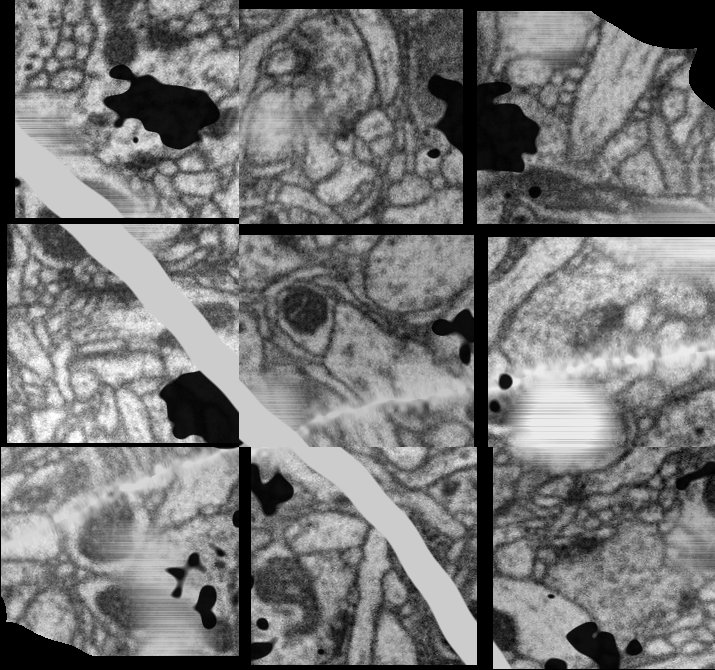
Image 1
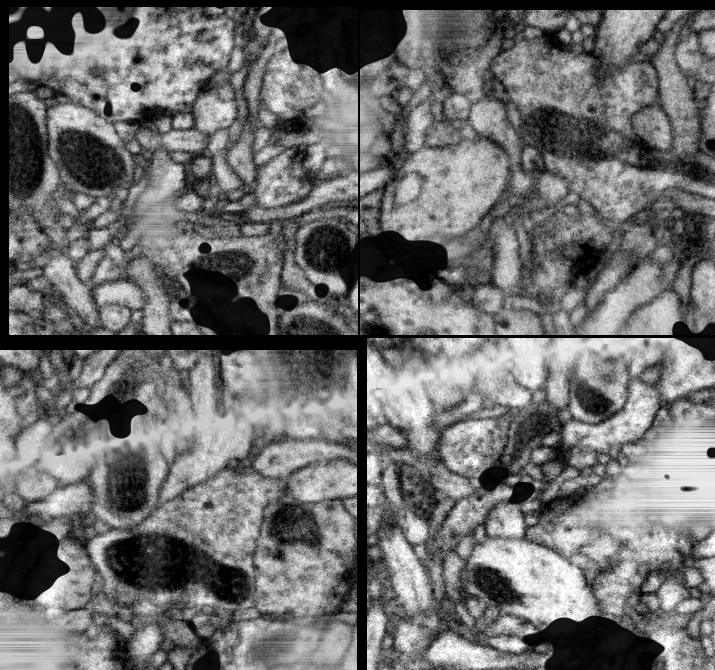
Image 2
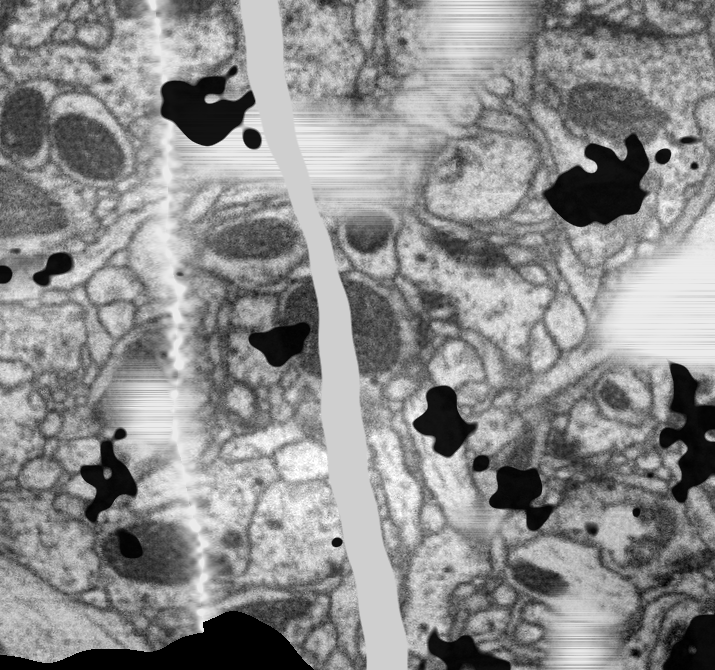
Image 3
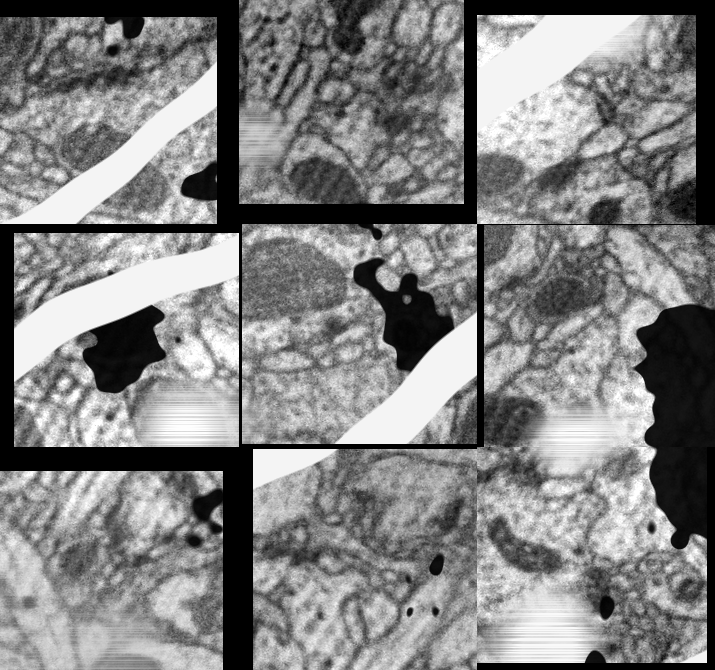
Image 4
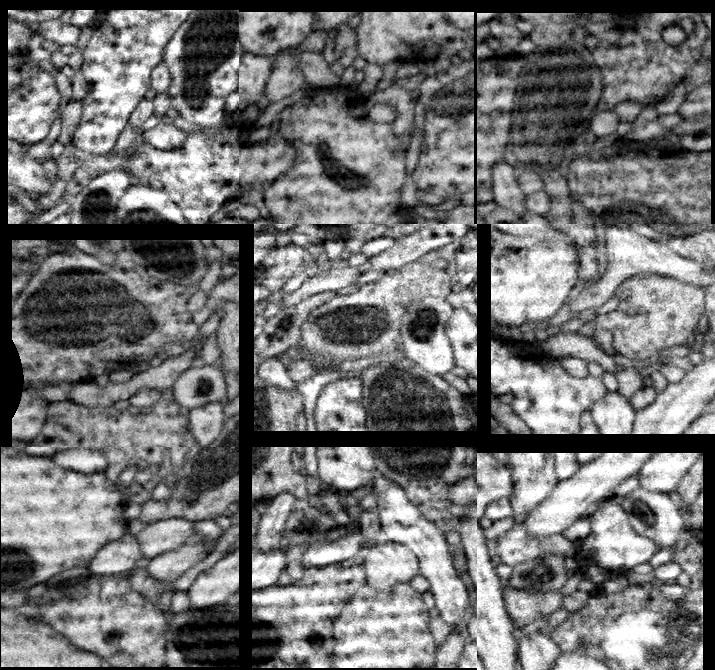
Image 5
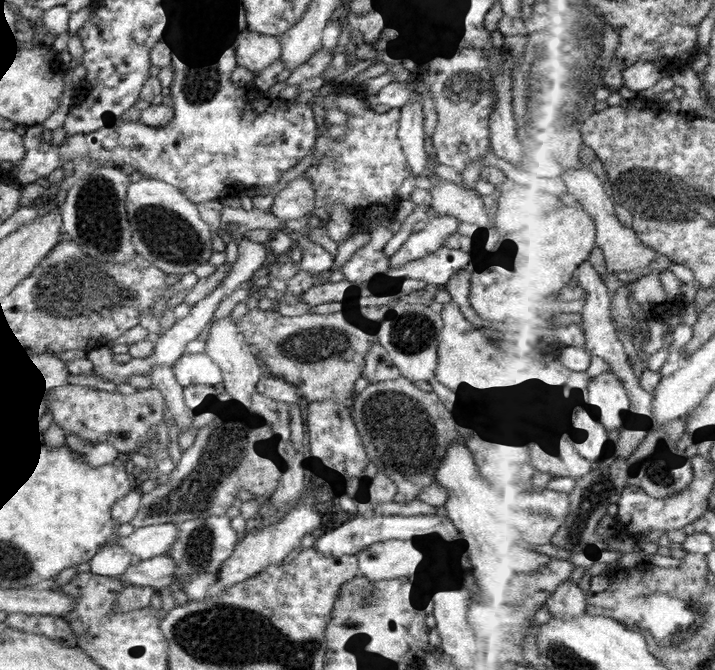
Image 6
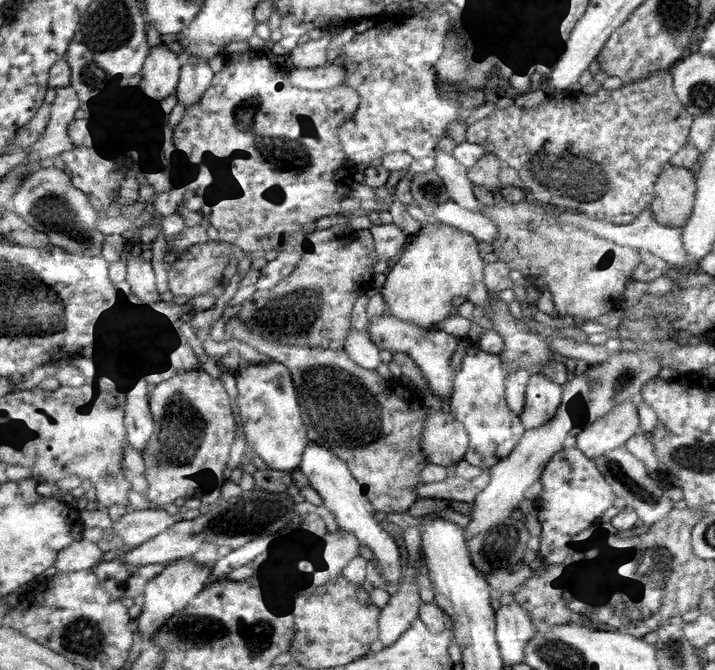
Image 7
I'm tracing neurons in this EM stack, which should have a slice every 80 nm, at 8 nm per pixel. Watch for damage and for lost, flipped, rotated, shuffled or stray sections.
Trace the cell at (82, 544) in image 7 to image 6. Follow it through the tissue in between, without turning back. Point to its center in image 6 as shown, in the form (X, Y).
(112, 561)

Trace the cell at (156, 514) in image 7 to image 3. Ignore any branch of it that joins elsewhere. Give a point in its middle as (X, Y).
(75, 455)

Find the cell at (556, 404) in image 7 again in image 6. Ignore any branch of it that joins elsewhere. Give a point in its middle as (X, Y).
(608, 401)

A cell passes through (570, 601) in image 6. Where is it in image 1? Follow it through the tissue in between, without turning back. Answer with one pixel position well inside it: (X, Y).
(514, 560)

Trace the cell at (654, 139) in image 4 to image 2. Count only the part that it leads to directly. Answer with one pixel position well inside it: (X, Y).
(79, 500)

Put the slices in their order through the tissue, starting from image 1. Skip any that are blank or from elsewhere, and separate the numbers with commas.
1, 2, 6, 3, 5, 4, 7

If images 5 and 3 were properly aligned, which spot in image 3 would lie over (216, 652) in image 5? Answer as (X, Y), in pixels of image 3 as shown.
(152, 567)

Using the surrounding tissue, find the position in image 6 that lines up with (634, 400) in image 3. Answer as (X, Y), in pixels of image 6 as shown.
(681, 484)

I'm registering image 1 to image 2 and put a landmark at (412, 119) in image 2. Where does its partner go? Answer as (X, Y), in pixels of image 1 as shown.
(386, 177)

